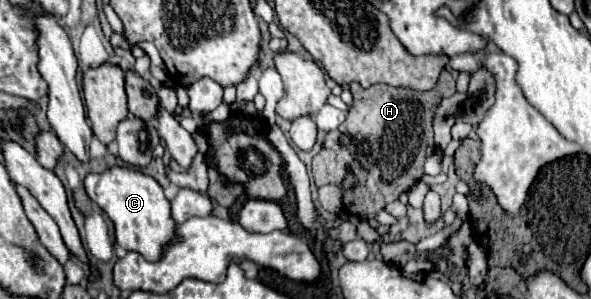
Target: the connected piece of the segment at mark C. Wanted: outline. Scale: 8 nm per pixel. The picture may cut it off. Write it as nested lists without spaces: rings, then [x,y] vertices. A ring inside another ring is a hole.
[[[111,166],[101,174],[87,174],[83,180],[85,194],[107,214],[107,218],[113,222],[115,228],[115,242],[123,246],[125,250],[141,252],[147,260],[157,260],[161,256],[161,250],[165,244],[175,240],[175,222],[171,218],[171,204],[163,194],[163,188],[153,180],[151,176],[143,174],[141,170],[133,170],[127,166]]]

